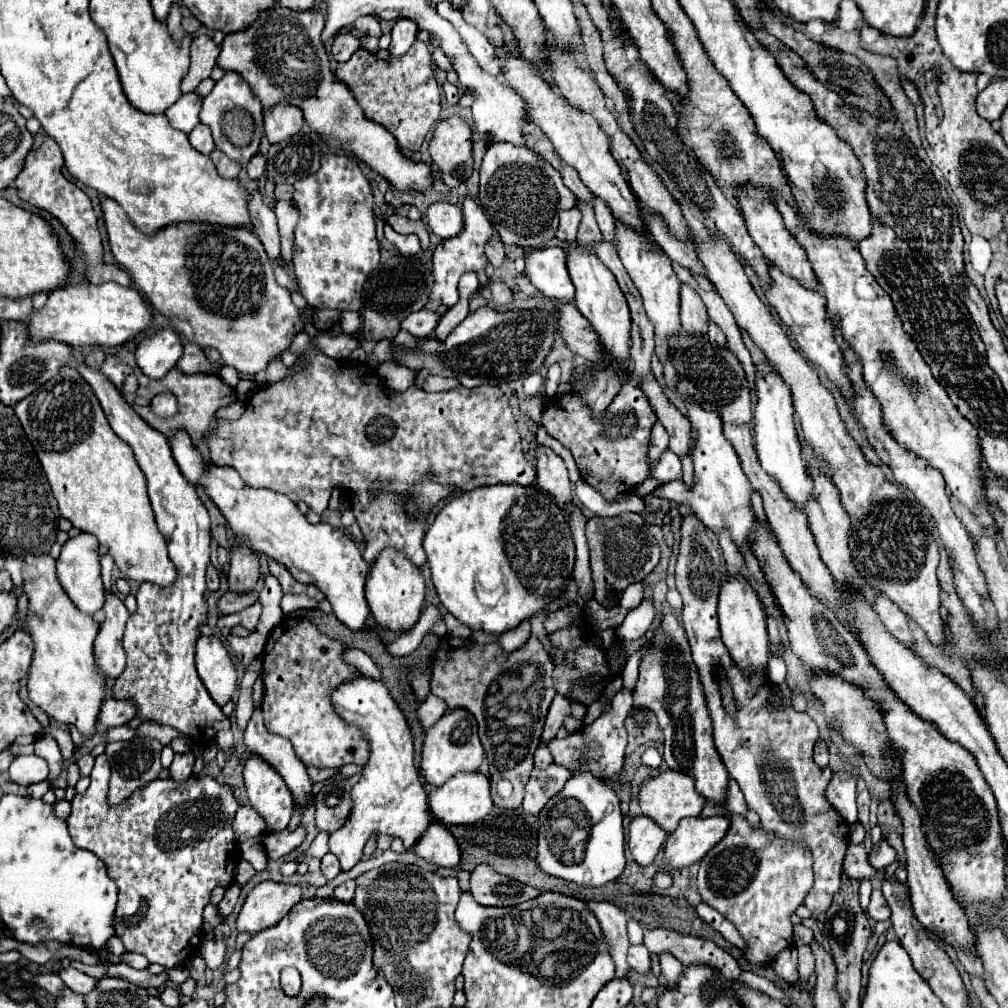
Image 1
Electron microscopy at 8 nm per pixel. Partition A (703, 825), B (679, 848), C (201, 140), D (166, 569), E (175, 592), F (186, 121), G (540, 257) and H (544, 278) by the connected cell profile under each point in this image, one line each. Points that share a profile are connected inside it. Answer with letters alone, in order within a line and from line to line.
A B
C
D
E
F
G H

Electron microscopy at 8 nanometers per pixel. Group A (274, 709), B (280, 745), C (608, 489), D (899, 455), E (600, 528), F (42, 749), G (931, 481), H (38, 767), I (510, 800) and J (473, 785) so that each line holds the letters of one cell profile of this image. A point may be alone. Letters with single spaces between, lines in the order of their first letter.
A
B
C
D G
E
F
H
I
J

